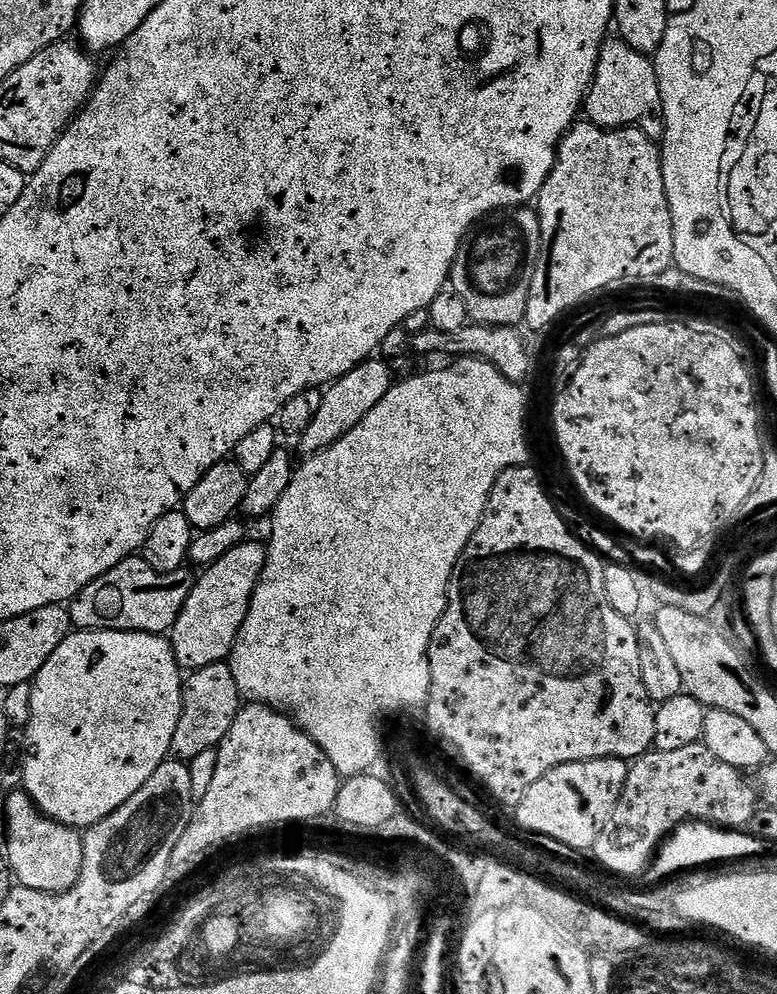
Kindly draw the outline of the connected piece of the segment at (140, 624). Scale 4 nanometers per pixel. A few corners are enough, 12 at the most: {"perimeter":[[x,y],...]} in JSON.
{"perimeter":[[130,556],[76,595],[80,630],[171,633],[196,576]]}

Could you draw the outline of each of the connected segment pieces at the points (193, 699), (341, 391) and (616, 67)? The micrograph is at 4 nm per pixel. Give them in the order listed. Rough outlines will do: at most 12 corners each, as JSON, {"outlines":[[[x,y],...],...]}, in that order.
{"outlines":[[[227,662],[183,681],[171,755],[220,747],[242,697]],[[384,358],[366,359],[323,389],[301,457],[334,446],[386,394]],[[605,40],[582,112],[663,141],[655,63]]]}

